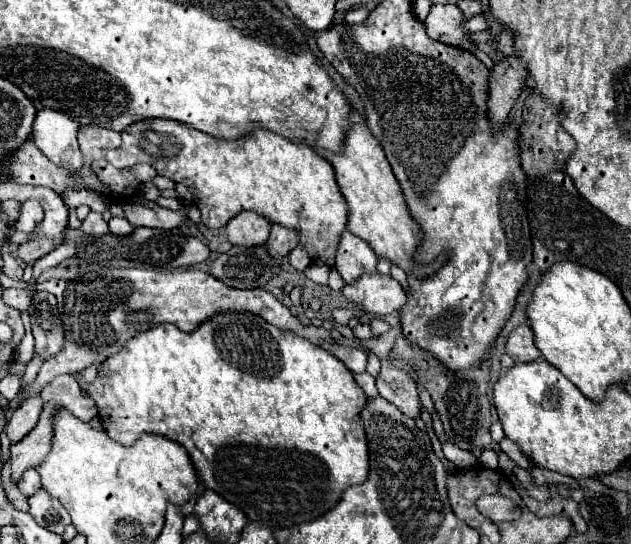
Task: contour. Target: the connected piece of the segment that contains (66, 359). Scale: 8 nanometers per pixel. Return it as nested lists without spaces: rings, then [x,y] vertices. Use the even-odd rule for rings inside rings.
[[[104,268],[94,280],[48,280],[40,284],[40,290],[48,290],[58,298],[58,314],[64,326],[64,348],[62,352],[58,352],[56,356],[52,356],[50,360],[46,360],[36,376],[36,380],[18,394],[18,402],[22,404],[24,400],[38,396],[42,392],[42,388],[46,384],[50,384],[56,376],[60,374],[76,374],[82,372],[84,368],[88,368],[90,364],[100,364],[104,358],[108,358],[110,354],[116,354],[126,340],[130,340],[132,336],[136,336],[142,330],[148,330],[156,324],[176,324],[182,332],[190,332],[194,330],[200,322],[204,322],[206,318],[210,318],[214,312],[224,312],[224,310],[246,310],[252,314],[262,316],[264,320],[270,320],[270,324],[276,324],[282,330],[292,330],[294,334],[318,344],[318,340],[322,338],[330,338],[330,334],[324,328],[316,328],[316,326],[302,326],[298,322],[296,316],[292,316],[292,312],[276,300],[276,296],[272,296],[266,290],[236,290],[226,286],[222,280],[216,280],[212,274],[202,272],[202,270],[174,270],[174,272],[158,272],[158,270],[144,270],[144,268]]]

